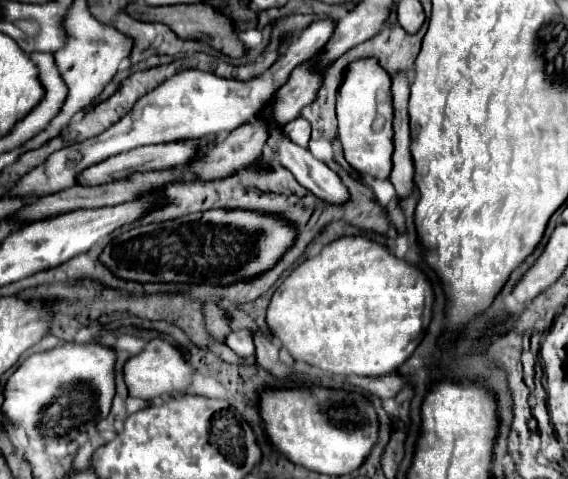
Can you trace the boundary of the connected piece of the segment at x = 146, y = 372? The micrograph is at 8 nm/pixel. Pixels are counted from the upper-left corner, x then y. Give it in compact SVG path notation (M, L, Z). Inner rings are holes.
M163 338L151 340L141 354L133 356L125 364L123 372L125 372L125 382L129 388L129 394L143 398L143 400L153 400L163 394L181 392L191 384L191 376L193 376L193 368L189 364L189 360L185 360L183 352L175 344L171 344Z

